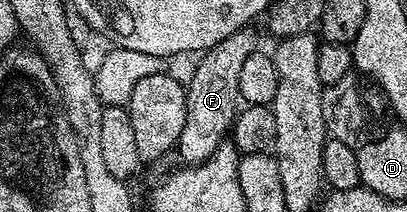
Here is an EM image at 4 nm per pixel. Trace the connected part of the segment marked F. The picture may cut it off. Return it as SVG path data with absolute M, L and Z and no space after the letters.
M252 30L237 31L231 37L219 41L200 56L193 76L187 79L185 100L187 101L187 121L179 137L175 151L181 154L181 163L196 165L203 163L215 153L215 149L230 134L233 121L239 110L239 73L243 61L251 57L258 46Z

